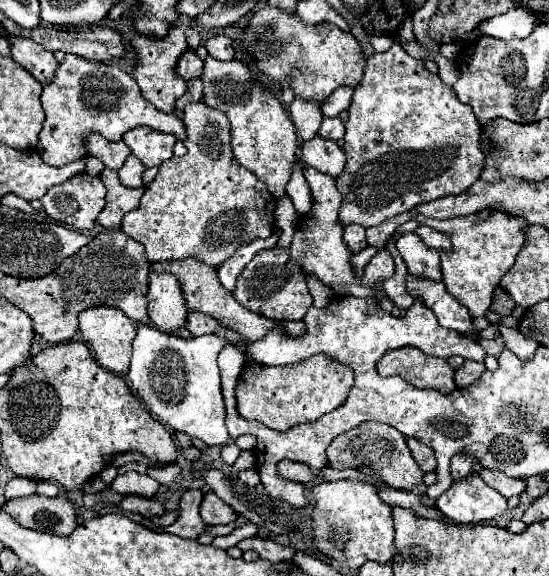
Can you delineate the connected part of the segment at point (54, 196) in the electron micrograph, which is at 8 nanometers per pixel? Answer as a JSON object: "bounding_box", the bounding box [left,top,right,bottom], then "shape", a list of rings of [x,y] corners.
{"bounding_box":[42,174,106,230],"shape":[[[76,174],[72,178],[68,178],[66,182],[52,186],[46,196],[42,198],[44,210],[46,214],[60,222],[60,224],[68,224],[74,226],[78,230],[92,230],[96,224],[96,216],[104,210],[106,206],[106,186],[102,182],[100,176],[90,176],[90,174]]]}

